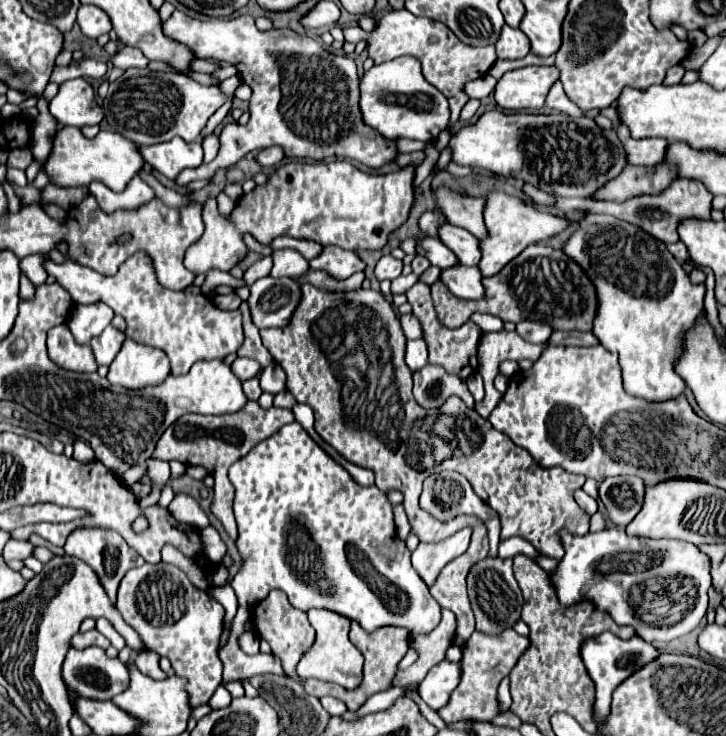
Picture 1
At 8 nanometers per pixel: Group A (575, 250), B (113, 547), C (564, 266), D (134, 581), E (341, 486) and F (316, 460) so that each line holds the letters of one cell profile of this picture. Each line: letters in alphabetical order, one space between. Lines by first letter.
A
B
C
D
E F

